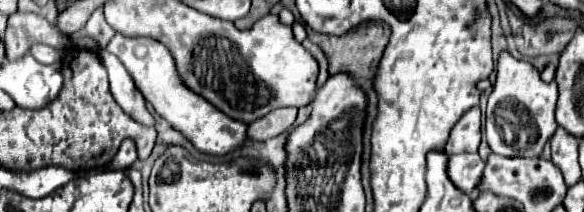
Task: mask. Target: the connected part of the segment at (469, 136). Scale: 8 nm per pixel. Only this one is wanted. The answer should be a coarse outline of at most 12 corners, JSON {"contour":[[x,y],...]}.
{"contour":[[474,106],[454,124],[446,154],[476,152],[480,108]]}

